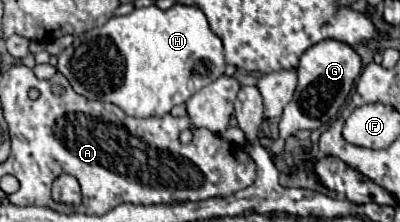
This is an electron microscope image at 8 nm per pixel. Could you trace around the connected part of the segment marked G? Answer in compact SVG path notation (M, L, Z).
M325 39L313 47L309 47L299 61L297 67L297 91L293 101L285 107L283 117L279 121L281 139L295 135L301 129L321 129L323 125L331 123L343 103L347 101L355 79L361 75L361 55L347 43L337 39Z

